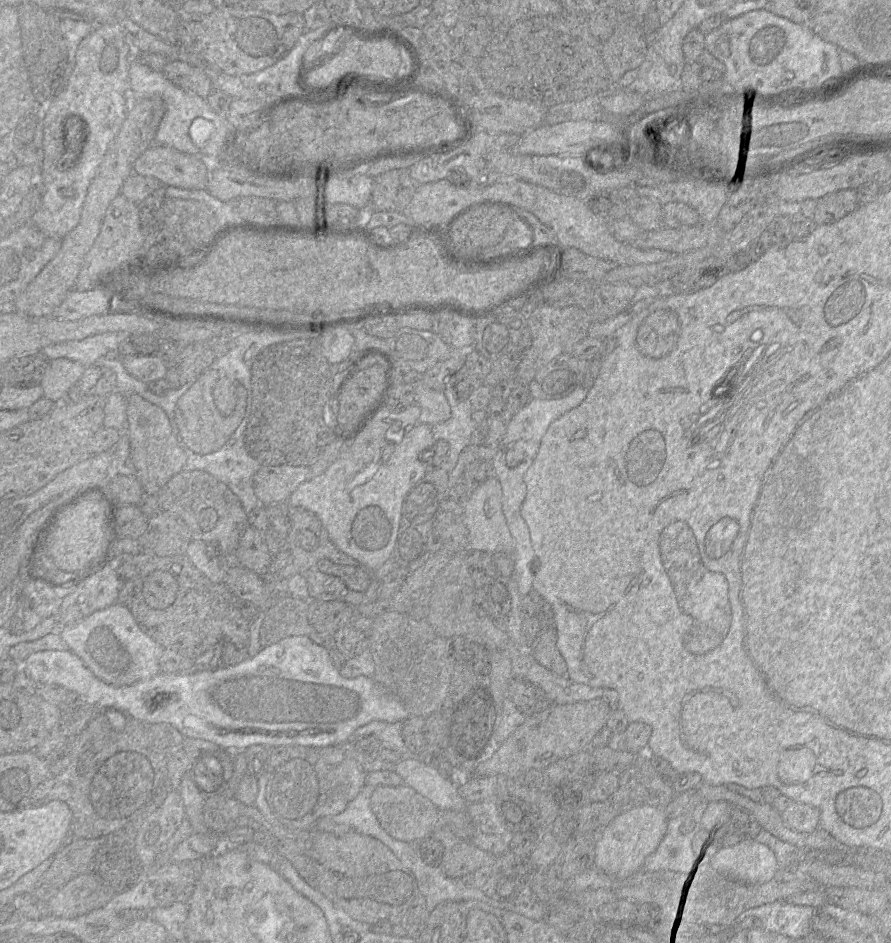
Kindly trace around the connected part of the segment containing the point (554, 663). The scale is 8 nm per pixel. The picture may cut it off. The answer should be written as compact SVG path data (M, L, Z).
M544 628L531 652L544 667L557 675L567 676L567 664L557 647L557 632L553 628Z

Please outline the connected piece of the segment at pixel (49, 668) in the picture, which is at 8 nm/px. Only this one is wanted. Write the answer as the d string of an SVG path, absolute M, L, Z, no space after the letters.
M307 636L284 638L252 657L218 669L190 673L164 673L127 686L111 685L99 679L72 651L44 650L28 656L21 668L35 683L58 684L68 692L78 693L86 703L97 708L116 709L148 723L174 726L185 738L210 741L225 750L245 750L261 744L270 747L302 745L308 747L340 746L352 740L355 730L371 721L403 722L410 714L403 703L371 677L348 679L340 674L328 651Z

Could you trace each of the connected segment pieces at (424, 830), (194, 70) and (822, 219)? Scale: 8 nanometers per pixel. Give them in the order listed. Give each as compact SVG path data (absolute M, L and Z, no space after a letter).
M405 784L376 786L371 796L370 806L381 827L390 836L400 841L409 843L414 839L431 835L439 825L440 810L428 798Z
M170 59L162 72L168 80L191 94L207 98L213 91L209 77L202 69L179 59Z
M840 190L817 200L813 221L817 226L834 223L860 206L856 190Z

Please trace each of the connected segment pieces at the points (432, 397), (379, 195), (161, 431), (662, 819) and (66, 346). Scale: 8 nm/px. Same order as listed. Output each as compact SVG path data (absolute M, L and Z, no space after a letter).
M421 376L414 385L415 404L420 408L421 422L434 425L449 419L451 408L443 391L424 385Z
M409 168L393 169L373 178L370 210L403 212L411 202L418 184L411 178Z
M126 394L126 433L131 444L131 459L136 477L145 494L157 494L177 473L183 470L186 453L180 447L166 412L138 394Z
M640 805L615 817L599 832L593 866L614 879L625 879L642 869L645 859L652 854L667 830L667 816L656 805Z
M127 331L106 332L89 336L82 340L72 340L45 347L42 352L51 361L58 358L68 358L79 362L85 367L92 366L104 357L110 350L131 337Z

